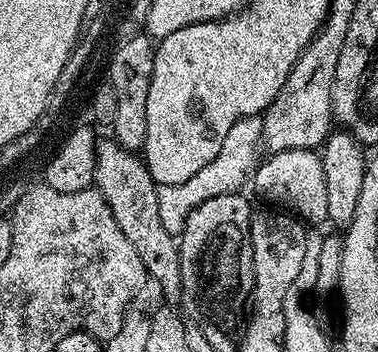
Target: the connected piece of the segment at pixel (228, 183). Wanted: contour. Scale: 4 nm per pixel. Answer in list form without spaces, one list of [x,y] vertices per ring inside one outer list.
[[[246,116],[233,126],[229,126],[229,134],[213,162],[209,166],[204,166],[202,170],[197,170],[189,182],[180,184],[160,184],[157,187],[157,210],[161,214],[161,222],[165,230],[173,237],[180,237],[183,234],[189,214],[201,206],[201,202],[209,202],[209,198],[217,198],[217,194],[226,192],[239,192],[242,184],[245,185],[252,179],[257,165],[260,163],[261,145],[263,143],[263,117]]]

